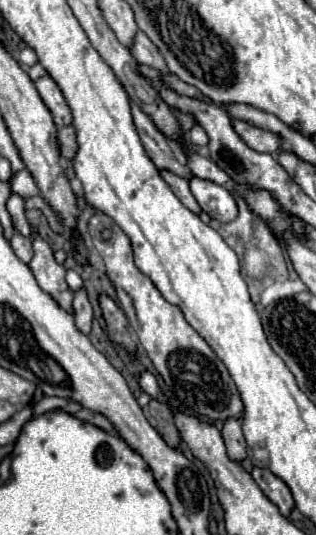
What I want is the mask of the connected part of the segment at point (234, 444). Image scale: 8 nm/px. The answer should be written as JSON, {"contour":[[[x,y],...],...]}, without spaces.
{"contour":[[[228,419],[224,423],[224,429],[222,429],[222,437],[224,437],[224,443],[226,443],[226,449],[228,449],[228,457],[236,463],[242,463],[246,459],[246,441],[244,441],[244,435],[242,435],[242,425],[240,421],[236,419]]]}

